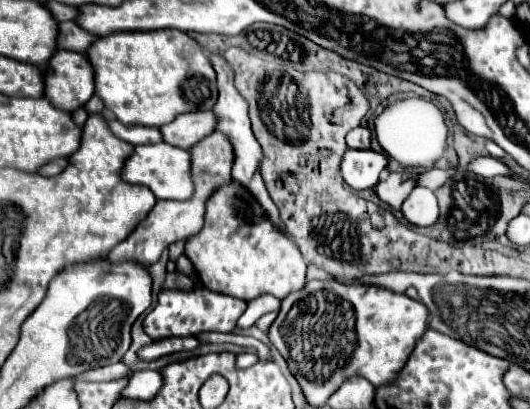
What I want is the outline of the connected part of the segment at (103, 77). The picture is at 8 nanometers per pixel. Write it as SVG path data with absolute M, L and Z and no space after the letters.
M152 30L152 32L112 32L112 36L96 38L86 50L88 62L94 68L94 94L102 98L106 110L110 110L122 124L162 126L172 122L178 114L212 110L218 98L216 74L204 54L202 46L180 30Z

